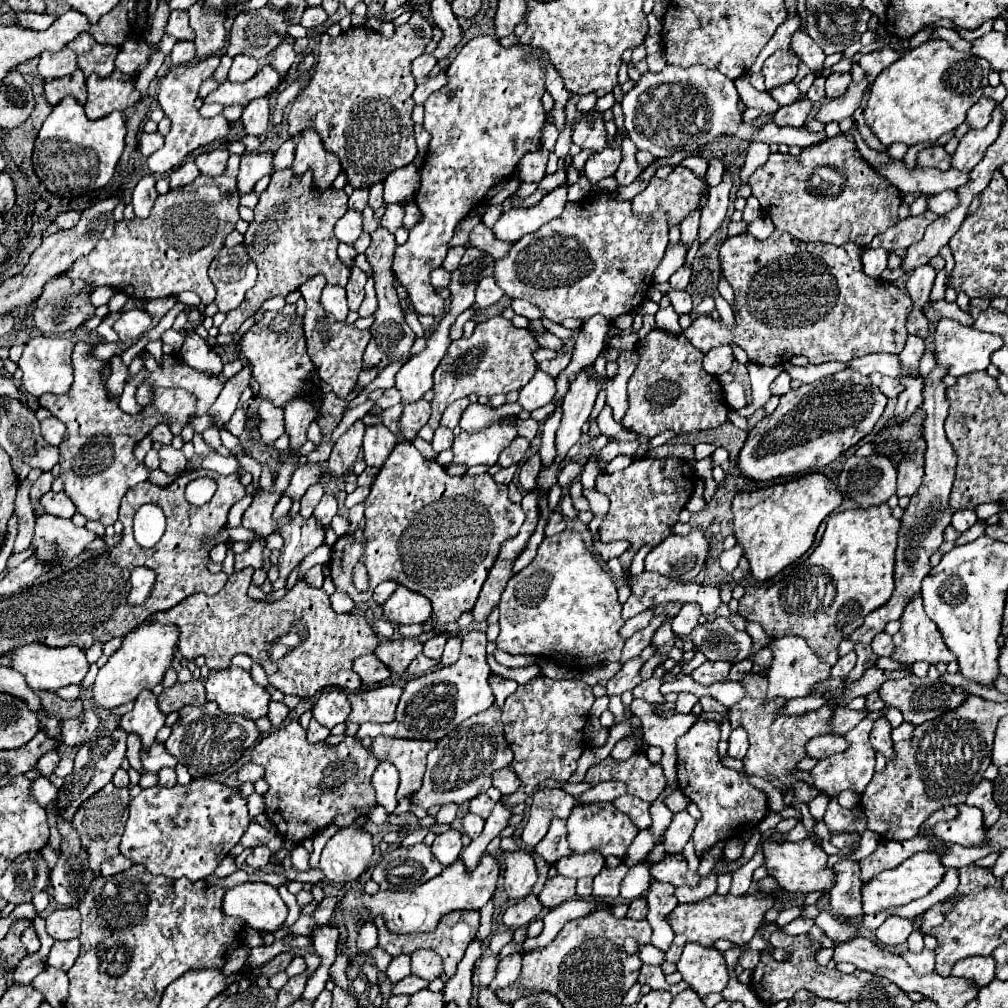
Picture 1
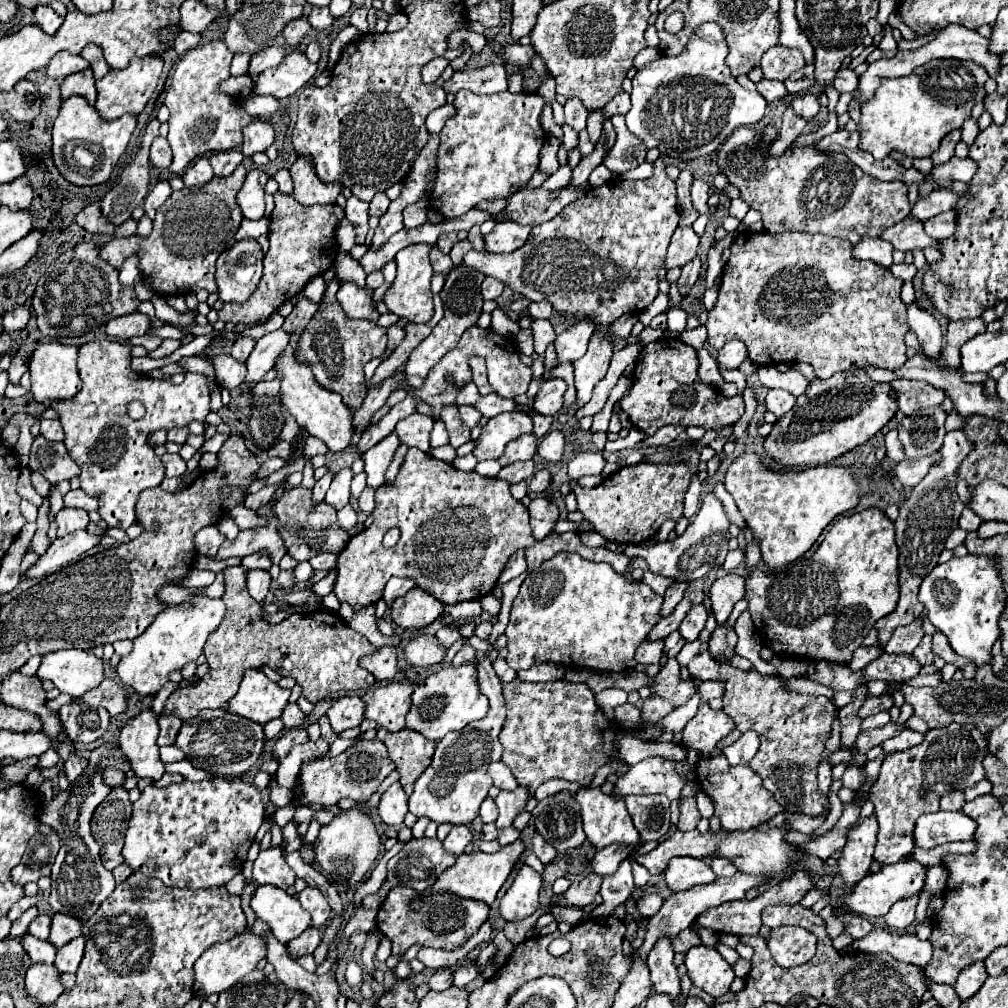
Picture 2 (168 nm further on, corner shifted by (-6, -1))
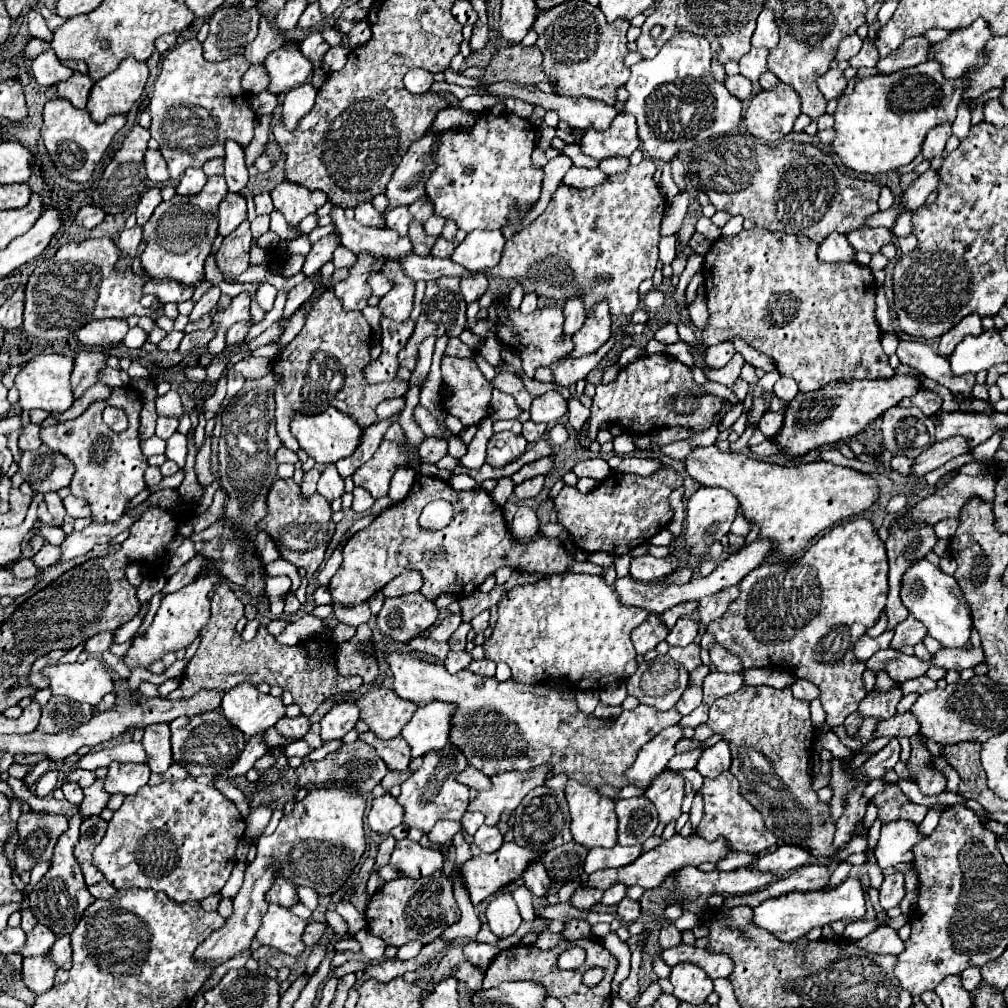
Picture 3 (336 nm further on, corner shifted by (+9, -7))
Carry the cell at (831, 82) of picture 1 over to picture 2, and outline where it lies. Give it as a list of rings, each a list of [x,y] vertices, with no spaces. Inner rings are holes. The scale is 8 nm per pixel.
[[[842,68],[836,72],[836,78],[834,78],[834,88],[844,94],[844,92],[854,92],[858,86],[858,76],[854,70],[850,68]]]

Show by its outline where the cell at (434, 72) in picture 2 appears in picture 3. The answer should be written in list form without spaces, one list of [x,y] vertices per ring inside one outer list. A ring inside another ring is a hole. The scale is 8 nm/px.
[[[415,68],[415,70],[409,70],[405,74],[405,88],[413,94],[429,92],[431,84],[433,84],[433,74],[425,72],[423,68]]]

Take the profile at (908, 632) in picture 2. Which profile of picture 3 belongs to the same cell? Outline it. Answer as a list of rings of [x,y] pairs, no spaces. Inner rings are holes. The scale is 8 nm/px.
[[[909,614],[901,624],[897,624],[895,636],[893,636],[893,640],[891,640],[891,648],[893,648],[893,650],[901,650],[903,646],[915,646],[917,642],[923,640],[925,634],[927,634],[925,626],[923,626],[917,618],[913,618],[913,616]]]

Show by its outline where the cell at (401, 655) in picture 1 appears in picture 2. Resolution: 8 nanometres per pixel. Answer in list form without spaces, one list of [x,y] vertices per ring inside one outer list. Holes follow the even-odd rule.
[[[420,634],[408,642],[408,646],[404,648],[404,654],[412,666],[432,666],[444,660],[446,648],[438,642],[436,636]]]

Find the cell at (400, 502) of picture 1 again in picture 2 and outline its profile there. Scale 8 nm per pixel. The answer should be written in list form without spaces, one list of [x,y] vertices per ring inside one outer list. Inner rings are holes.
[[[416,448],[408,450],[406,460],[394,484],[392,486],[384,484],[376,490],[376,508],[372,512],[372,518],[374,522],[364,532],[350,538],[350,542],[338,556],[338,578],[336,578],[334,594],[340,602],[346,602],[350,606],[376,604],[382,598],[382,590],[386,582],[394,576],[412,578],[416,586],[420,586],[422,590],[426,590],[428,594],[432,594],[444,604],[478,600],[486,596],[488,592],[492,592],[508,558],[518,550],[526,550],[524,554],[528,562],[528,572],[534,572],[542,562],[550,560],[552,556],[560,552],[576,552],[586,560],[606,562],[620,574],[626,572],[626,566],[630,562],[630,558],[622,552],[584,546],[580,542],[578,532],[566,532],[566,534],[550,532],[544,540],[534,540],[530,532],[530,524],[528,524],[528,510],[518,500],[512,498],[508,482],[500,478],[484,478],[476,472],[456,470],[452,464],[436,460],[430,454],[424,454],[422,450],[416,450]],[[390,528],[400,530],[400,540],[396,542],[396,546],[386,548],[382,544],[382,536]]]

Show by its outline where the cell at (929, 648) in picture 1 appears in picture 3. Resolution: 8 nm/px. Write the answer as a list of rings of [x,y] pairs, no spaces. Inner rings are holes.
[[[941,648],[931,656],[933,666],[945,668],[945,670],[965,670],[973,668],[979,662],[983,662],[983,650],[981,648]]]

